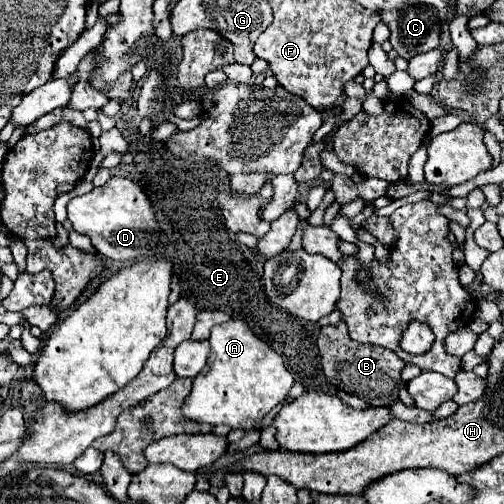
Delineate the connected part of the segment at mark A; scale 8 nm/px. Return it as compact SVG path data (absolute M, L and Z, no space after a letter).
M230 320L226 324L214 326L210 334L210 356L204 370L194 378L192 392L182 406L182 414L194 422L204 424L228 424L232 428L256 428L256 422L262 420L272 408L276 408L292 388L292 374L284 366L284 360L274 352L266 342L262 342L242 320Z

